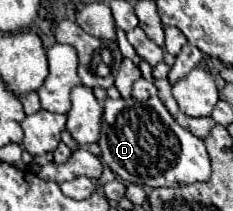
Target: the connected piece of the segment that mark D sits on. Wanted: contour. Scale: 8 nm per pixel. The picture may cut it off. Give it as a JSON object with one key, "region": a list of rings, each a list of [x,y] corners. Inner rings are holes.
{"region":[[[160,97],[146,101],[106,99],[102,137],[98,141],[104,163],[126,183],[146,187],[178,187],[210,177],[210,159],[204,141],[180,127]]]}

